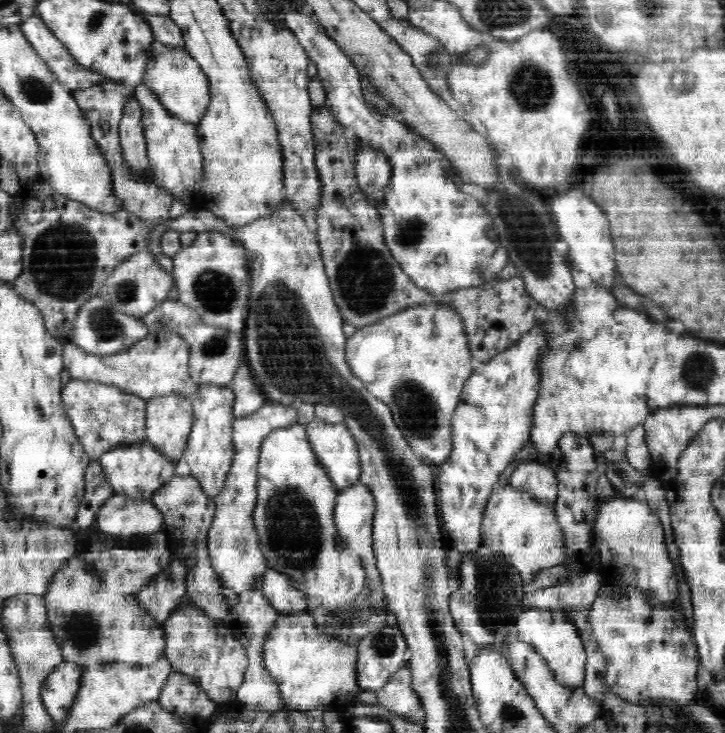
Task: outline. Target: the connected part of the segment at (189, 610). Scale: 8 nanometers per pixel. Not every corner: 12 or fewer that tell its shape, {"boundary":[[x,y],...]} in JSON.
{"boundary":[[186,602],[164,622],[174,672],[217,706],[236,701],[248,653]]}

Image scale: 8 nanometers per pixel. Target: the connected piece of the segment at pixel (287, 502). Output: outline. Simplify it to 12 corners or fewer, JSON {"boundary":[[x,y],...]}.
{"boundary":[[306,426],[260,442],[253,525],[325,636],[358,644],[386,624],[333,626],[365,572],[333,521],[334,489]]}

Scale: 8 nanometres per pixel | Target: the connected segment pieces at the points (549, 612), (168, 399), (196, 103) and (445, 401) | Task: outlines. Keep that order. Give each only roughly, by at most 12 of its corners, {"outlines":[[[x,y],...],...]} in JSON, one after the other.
{"outlines":[[[525,607],[517,640],[564,687],[582,687],[587,654],[564,610]],[[184,396],[147,401],[149,443],[172,464],[187,450],[195,414]],[[154,38],[141,84],[188,124],[210,100],[209,80],[186,50]],[[408,308],[347,340],[412,451],[442,464],[475,362],[461,318]]]}

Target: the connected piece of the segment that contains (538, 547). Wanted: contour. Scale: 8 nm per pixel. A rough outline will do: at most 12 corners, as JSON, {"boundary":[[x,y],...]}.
{"boundary":[[488,495],[482,546],[520,578],[564,560],[553,506]]}

